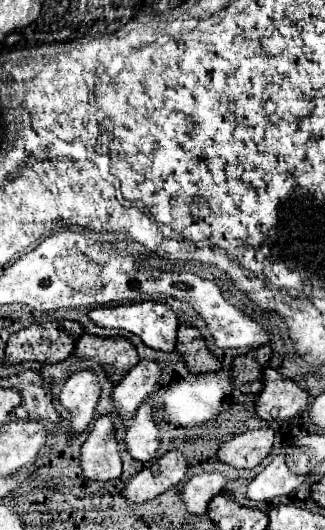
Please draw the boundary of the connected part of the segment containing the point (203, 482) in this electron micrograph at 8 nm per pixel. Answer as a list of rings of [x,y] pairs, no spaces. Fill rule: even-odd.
[[[202,472],[192,476],[182,488],[182,502],[190,514],[206,514],[208,502],[224,488],[224,476],[218,472]]]

